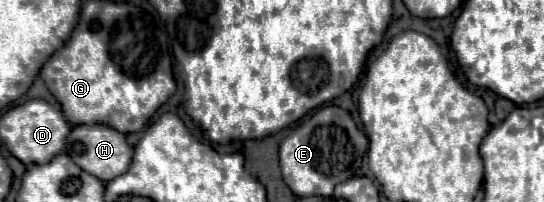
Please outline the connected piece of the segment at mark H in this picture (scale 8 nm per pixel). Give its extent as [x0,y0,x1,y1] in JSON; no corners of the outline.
[65,124,133,182]

